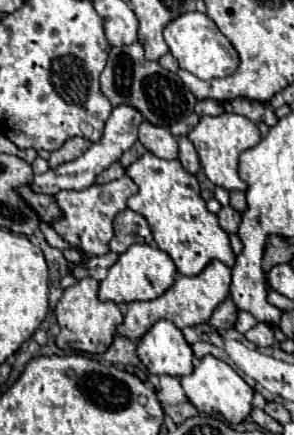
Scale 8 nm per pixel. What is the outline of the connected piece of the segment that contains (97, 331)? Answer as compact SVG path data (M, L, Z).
M91 277L77 281L73 287L63 291L61 301L55 307L55 317L61 333L57 335L59 349L73 349L83 353L105 353L111 345L117 327L123 323L123 315L113 301L101 301L97 297L99 283Z

